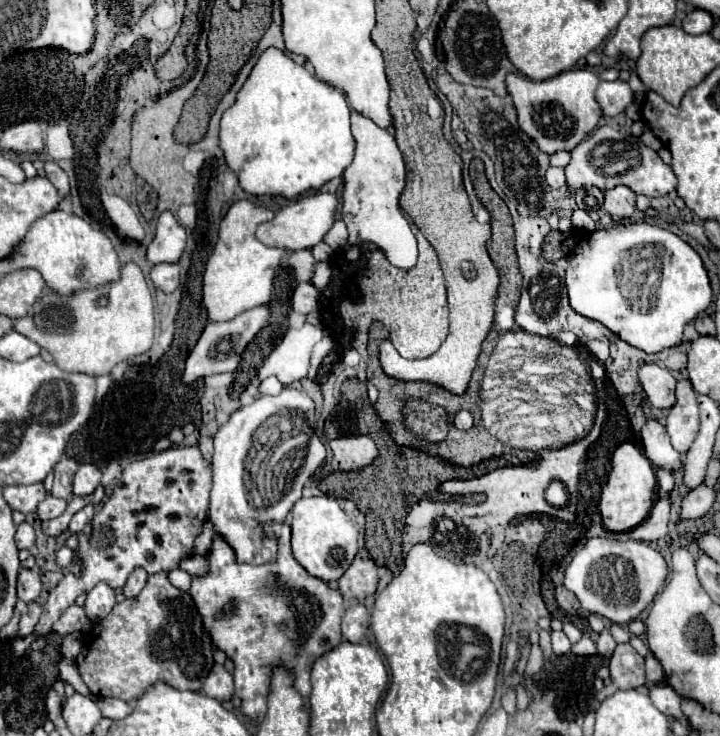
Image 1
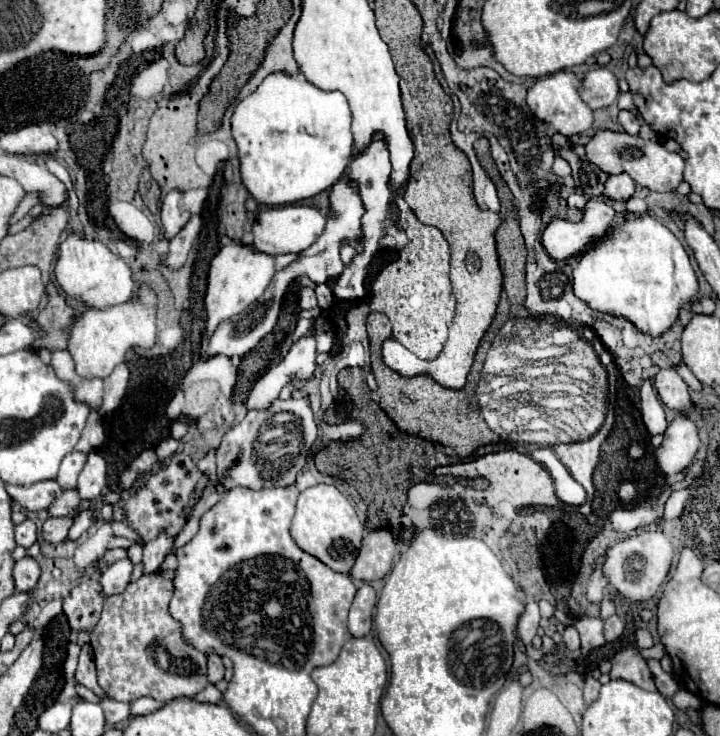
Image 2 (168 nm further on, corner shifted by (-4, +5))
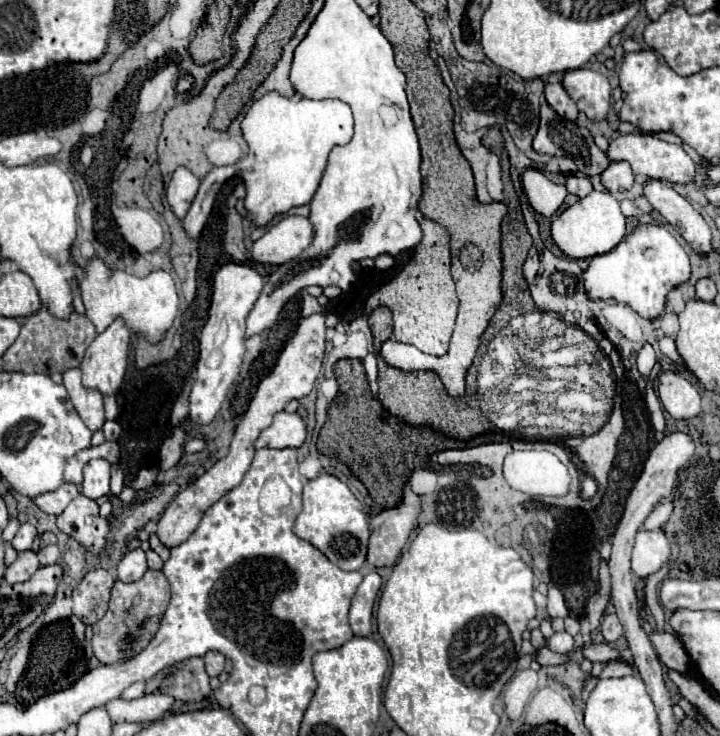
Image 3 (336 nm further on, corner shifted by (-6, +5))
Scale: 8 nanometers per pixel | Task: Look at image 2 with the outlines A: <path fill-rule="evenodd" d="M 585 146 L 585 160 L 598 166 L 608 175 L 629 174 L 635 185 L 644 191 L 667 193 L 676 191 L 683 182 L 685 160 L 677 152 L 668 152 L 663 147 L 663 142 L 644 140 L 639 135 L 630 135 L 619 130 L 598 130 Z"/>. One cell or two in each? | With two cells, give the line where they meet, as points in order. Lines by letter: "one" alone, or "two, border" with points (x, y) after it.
A: one

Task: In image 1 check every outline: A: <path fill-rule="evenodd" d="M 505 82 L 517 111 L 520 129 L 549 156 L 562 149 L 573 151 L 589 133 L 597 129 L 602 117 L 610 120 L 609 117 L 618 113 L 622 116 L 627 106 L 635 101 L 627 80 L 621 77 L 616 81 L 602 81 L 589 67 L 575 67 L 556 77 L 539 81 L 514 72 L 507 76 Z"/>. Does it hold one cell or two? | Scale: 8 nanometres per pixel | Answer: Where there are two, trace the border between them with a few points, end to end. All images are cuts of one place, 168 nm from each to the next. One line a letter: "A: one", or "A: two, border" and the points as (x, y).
A: two, border (600, 79), (594, 90), (594, 98), (603, 116)

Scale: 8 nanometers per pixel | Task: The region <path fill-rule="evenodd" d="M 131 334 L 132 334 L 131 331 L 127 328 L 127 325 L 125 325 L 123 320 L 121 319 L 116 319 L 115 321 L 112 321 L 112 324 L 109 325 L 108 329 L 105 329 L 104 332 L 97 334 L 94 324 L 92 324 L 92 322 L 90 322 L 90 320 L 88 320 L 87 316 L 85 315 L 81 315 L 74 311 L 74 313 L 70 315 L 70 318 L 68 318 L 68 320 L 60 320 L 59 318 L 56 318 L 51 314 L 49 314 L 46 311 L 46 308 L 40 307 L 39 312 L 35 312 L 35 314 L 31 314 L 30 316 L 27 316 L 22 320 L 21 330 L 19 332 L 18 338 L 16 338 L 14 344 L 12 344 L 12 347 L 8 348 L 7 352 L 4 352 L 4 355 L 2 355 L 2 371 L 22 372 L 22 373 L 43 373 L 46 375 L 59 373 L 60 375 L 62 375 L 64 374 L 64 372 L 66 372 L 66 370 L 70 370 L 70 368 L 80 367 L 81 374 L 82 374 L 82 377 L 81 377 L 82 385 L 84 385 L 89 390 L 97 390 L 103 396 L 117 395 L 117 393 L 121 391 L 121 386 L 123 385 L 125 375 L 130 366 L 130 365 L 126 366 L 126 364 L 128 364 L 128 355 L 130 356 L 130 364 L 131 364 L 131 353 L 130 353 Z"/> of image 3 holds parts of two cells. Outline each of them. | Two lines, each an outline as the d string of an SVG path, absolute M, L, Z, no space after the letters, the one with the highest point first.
M46 308L22 320L21 330L12 347L2 355L2 371L22 373L64 374L70 368L79 367L84 354L97 332L87 316L74 311L68 320L60 320L49 314Z
M116 319L112 321L108 329L96 335L92 344L86 349L84 359L79 366L82 374L82 385L89 390L97 390L103 396L117 395L117 393L121 391L121 386L123 385L125 375L130 366L126 366L126 364L128 364L128 355L130 356L131 364L131 334L131 331L127 328L127 325L124 324L123 320Z

